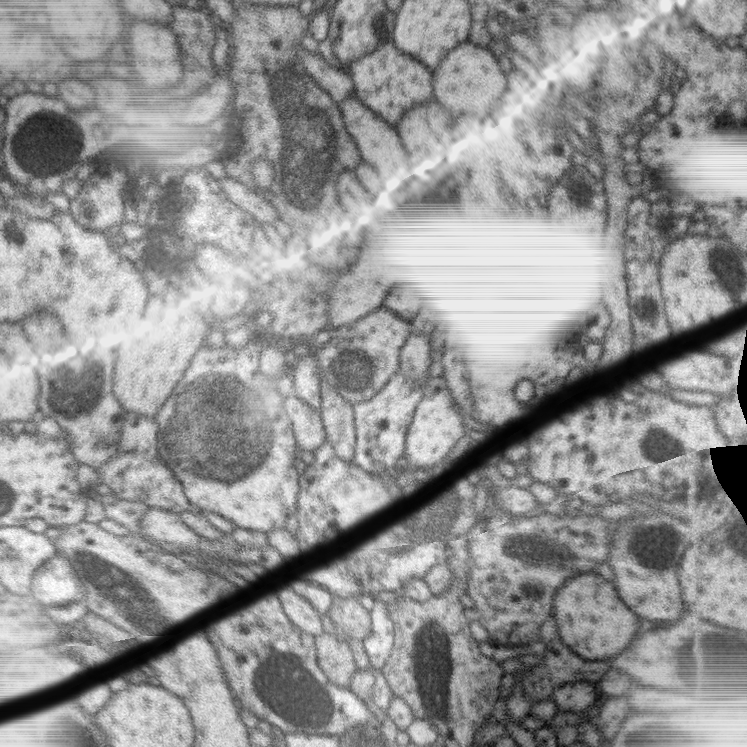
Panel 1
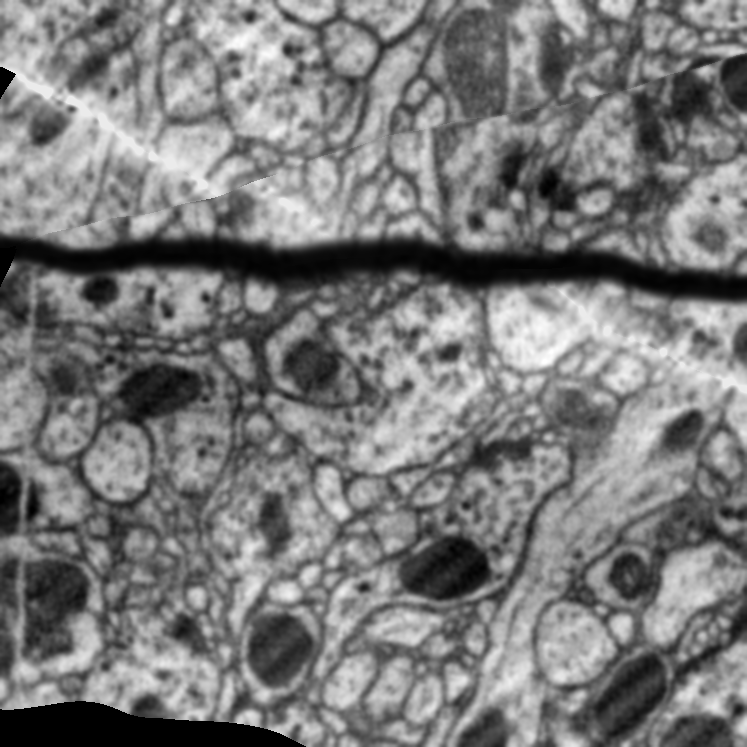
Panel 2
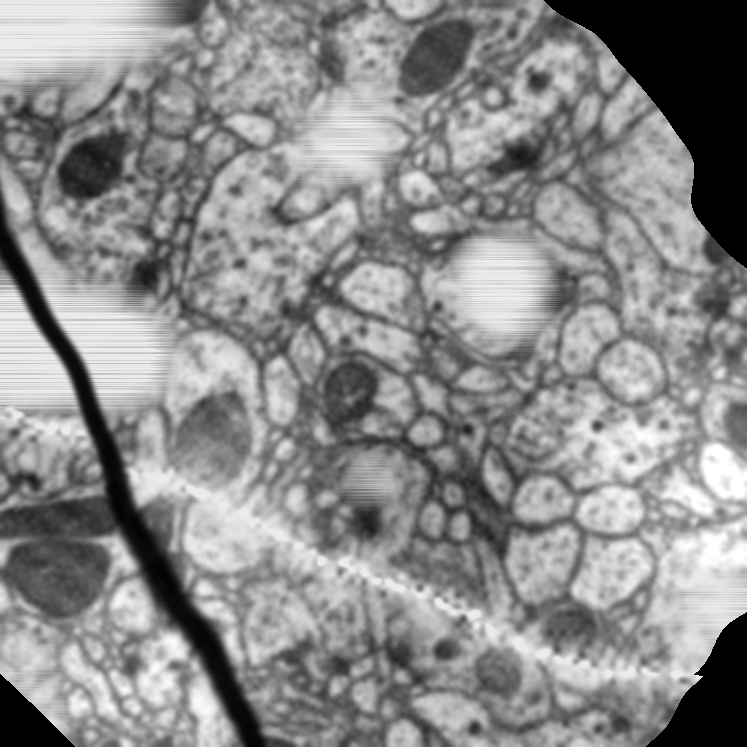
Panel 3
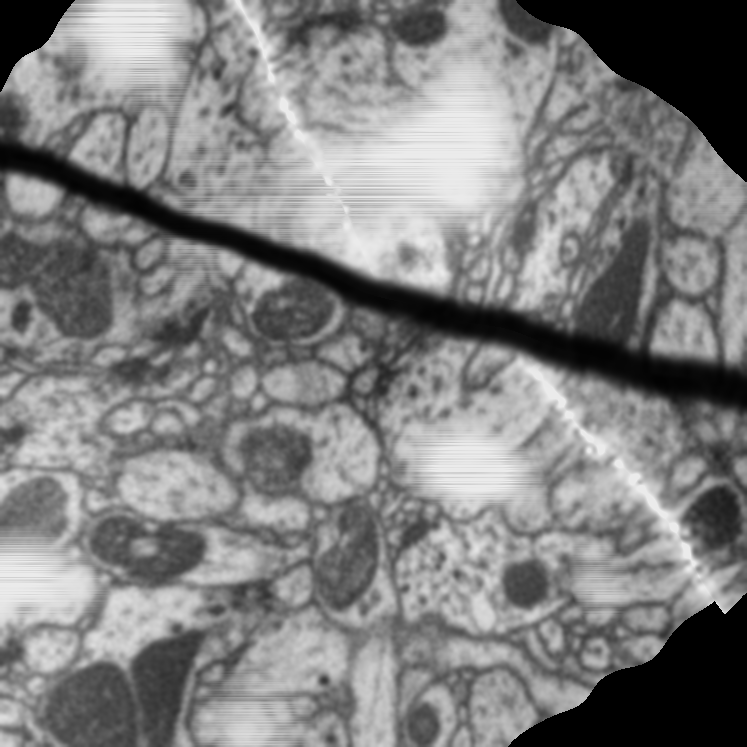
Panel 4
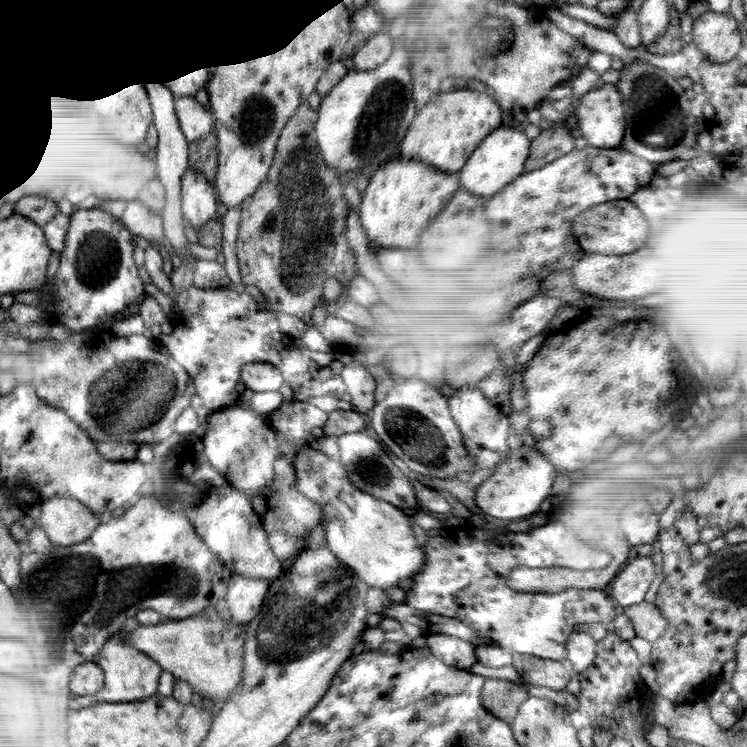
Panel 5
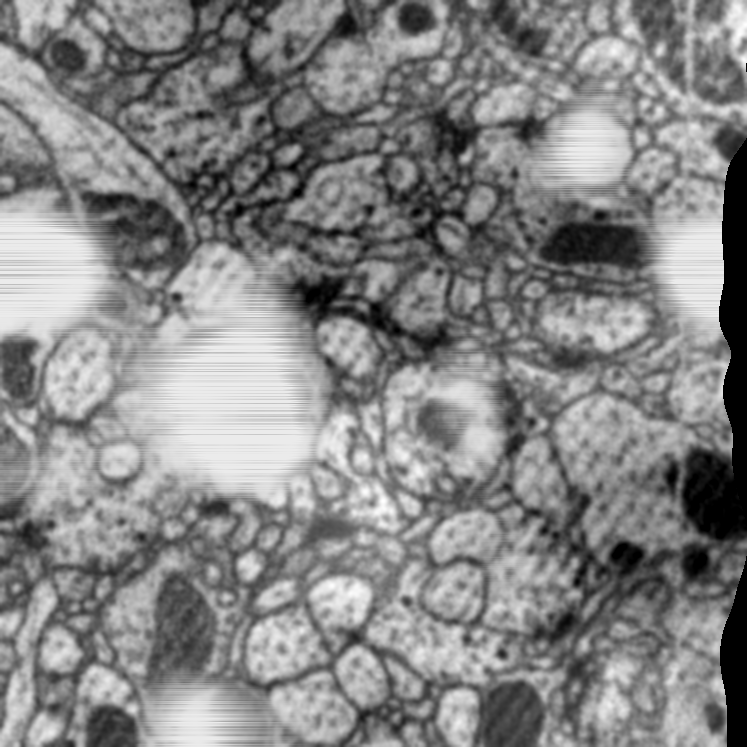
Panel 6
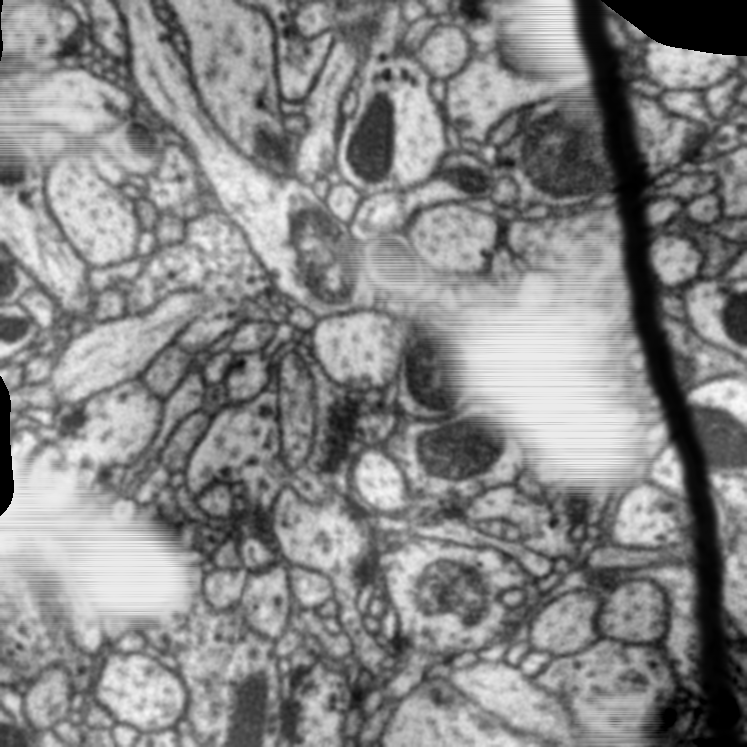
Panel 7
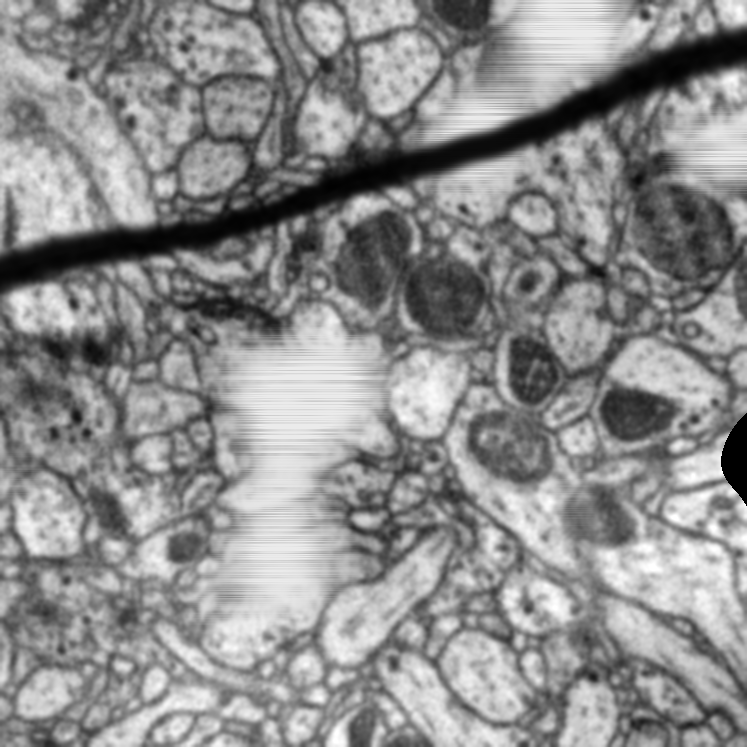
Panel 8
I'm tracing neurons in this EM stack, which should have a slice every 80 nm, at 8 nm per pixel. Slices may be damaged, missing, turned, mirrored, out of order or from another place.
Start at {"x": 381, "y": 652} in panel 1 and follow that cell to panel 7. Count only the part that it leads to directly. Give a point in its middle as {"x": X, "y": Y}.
{"x": 216, "y": 501}

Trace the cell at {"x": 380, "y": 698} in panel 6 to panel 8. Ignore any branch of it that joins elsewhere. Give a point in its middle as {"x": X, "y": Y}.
{"x": 323, "y": 24}

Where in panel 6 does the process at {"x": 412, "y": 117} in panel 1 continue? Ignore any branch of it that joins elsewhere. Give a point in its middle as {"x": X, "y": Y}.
{"x": 338, "y": 602}

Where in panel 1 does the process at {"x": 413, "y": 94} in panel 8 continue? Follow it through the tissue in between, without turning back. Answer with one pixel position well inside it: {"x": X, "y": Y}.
{"x": 389, "y": 85}

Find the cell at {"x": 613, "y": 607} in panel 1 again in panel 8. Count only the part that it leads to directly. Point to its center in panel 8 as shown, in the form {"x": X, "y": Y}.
{"x": 50, "y": 520}

